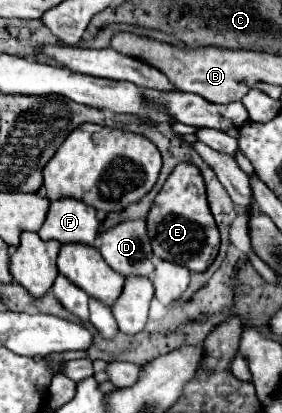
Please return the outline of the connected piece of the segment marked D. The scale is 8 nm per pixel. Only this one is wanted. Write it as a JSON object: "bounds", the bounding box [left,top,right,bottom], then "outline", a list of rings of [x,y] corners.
{"bounds":[96,219,154,277],"outline":[[[144,219],[126,221],[110,231],[100,233],[96,249],[102,253],[104,261],[124,277],[152,277],[154,273],[152,249]]]}

